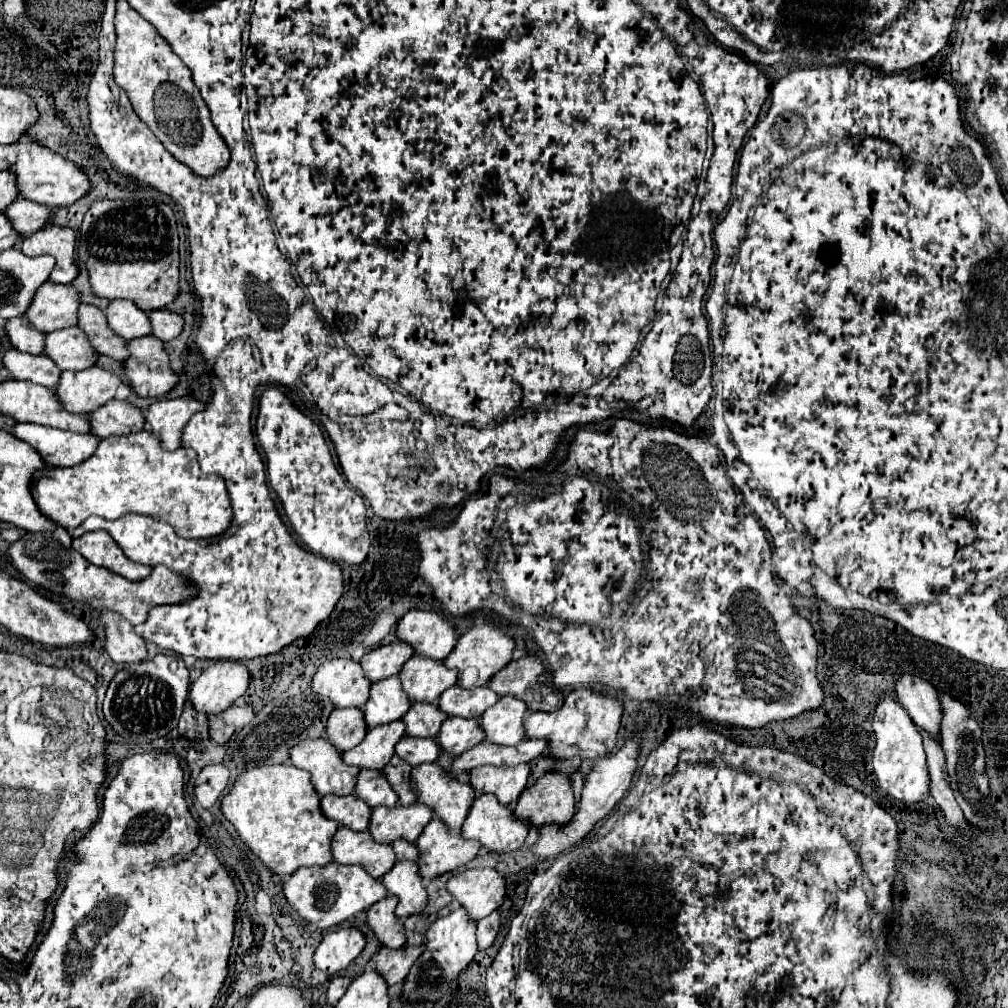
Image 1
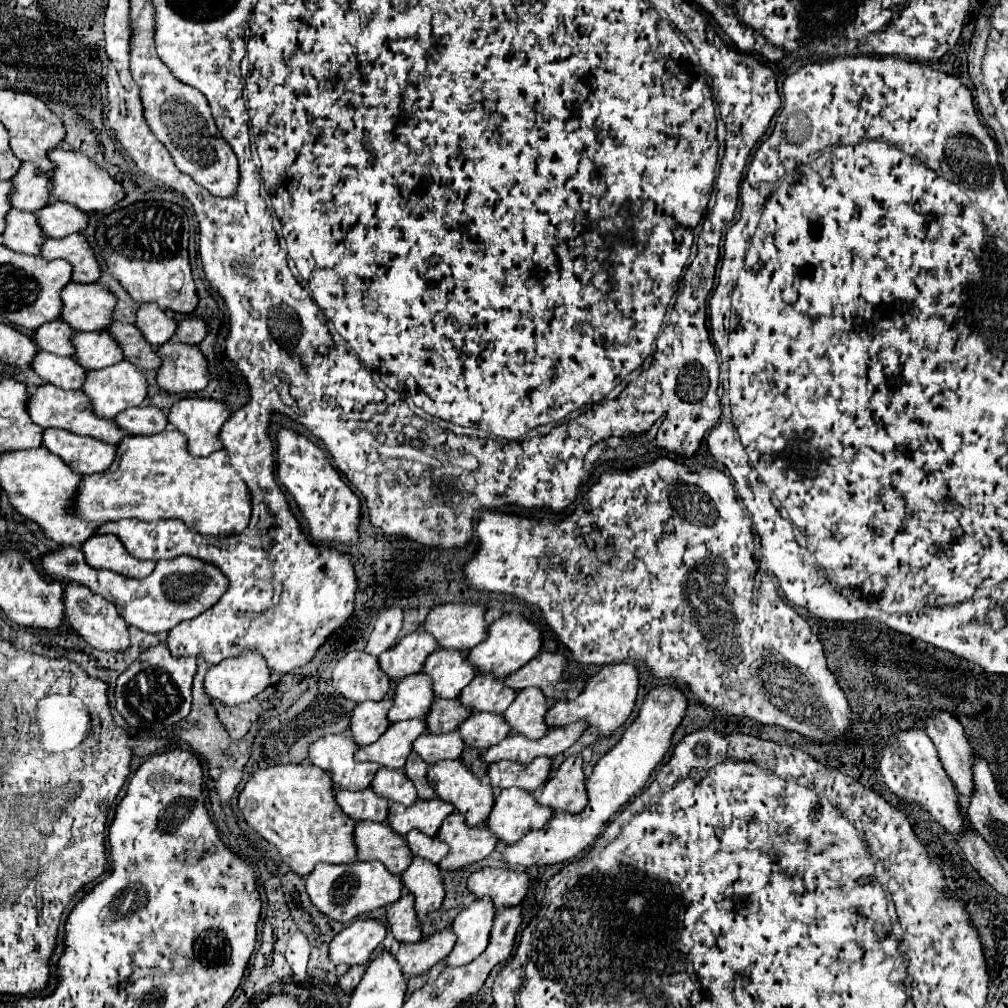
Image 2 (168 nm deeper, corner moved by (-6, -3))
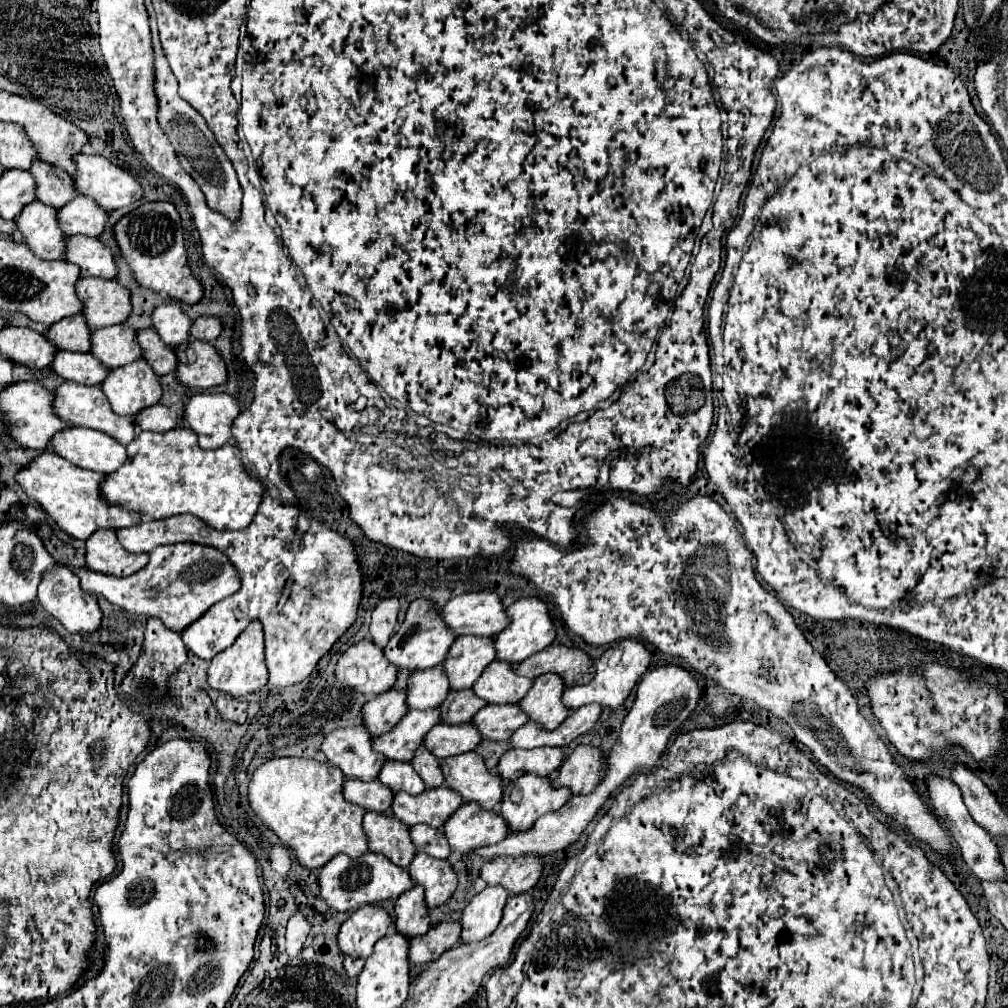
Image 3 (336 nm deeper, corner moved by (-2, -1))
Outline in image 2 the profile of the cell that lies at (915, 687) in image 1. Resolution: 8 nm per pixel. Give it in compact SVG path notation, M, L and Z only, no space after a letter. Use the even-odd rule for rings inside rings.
M936 710L928 720L926 720L926 734L932 738L938 756L942 760L944 770L952 778L956 790L962 796L972 794L972 754L974 748L964 736L962 724L946 710Z

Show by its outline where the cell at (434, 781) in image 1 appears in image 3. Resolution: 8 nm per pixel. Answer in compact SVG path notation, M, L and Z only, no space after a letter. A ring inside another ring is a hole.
M464 752L442 760L444 784L458 794L464 802L478 802L482 808L492 810L500 804L502 780L500 774L492 774L482 756L476 752Z

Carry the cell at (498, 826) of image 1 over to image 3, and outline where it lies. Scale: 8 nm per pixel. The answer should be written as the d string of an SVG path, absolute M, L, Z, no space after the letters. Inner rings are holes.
M524 774L504 788L500 812L508 820L512 832L528 830L542 814L560 810L572 792L568 788L552 786L548 776Z

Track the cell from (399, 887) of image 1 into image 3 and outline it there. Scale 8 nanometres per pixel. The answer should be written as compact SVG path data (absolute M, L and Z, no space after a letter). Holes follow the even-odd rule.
M418 852L408 868L412 880L426 888L428 908L444 904L458 886L458 876L448 860L436 860L424 852Z

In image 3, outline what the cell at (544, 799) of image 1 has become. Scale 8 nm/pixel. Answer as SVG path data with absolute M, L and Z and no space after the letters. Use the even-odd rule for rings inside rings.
M580 744L560 766L554 786L568 786L572 794L590 794L606 772L604 754L592 744Z

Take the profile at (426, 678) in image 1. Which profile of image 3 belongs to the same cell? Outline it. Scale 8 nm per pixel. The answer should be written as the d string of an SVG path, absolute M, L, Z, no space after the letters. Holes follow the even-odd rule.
M470 634L458 636L444 660L452 690L472 688L492 660L496 660L492 638L476 638Z

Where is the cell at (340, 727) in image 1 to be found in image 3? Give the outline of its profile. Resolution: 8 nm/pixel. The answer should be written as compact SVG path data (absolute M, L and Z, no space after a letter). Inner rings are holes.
M388 690L384 694L378 694L370 698L364 704L362 716L364 726L368 726L368 732L372 736L380 736L388 730L392 730L408 712L406 706L406 690Z

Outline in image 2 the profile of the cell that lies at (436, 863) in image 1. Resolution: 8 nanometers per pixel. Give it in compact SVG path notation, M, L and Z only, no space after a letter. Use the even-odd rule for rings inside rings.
M450 814L440 830L438 830L438 840L450 846L450 852L440 860L438 868L444 870L458 870L462 866L474 864L478 860L484 860L496 846L498 838L486 828L486 826L476 826L468 828L464 824L464 818L460 814Z

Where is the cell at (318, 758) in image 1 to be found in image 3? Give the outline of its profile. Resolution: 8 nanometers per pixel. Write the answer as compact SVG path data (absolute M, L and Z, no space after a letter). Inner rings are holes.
M364 726L334 730L324 738L322 752L346 778L360 778L364 782L374 780L386 762L384 754L372 750L372 734Z

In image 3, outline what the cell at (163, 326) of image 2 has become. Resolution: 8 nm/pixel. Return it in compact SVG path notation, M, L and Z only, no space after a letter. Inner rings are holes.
M162 304L152 314L154 328L170 346L180 346L188 342L192 318L178 304Z

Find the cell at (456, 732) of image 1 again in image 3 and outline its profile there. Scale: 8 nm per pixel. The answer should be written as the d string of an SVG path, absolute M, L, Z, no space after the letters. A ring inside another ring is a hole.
M486 704L484 710L474 716L472 724L486 740L508 740L528 720L530 718L520 710L520 704Z

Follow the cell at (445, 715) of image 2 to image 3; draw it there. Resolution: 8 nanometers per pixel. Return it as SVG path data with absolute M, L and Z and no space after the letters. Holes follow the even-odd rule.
M452 690L442 702L442 722L446 724L466 724L486 702L478 698L472 690Z

